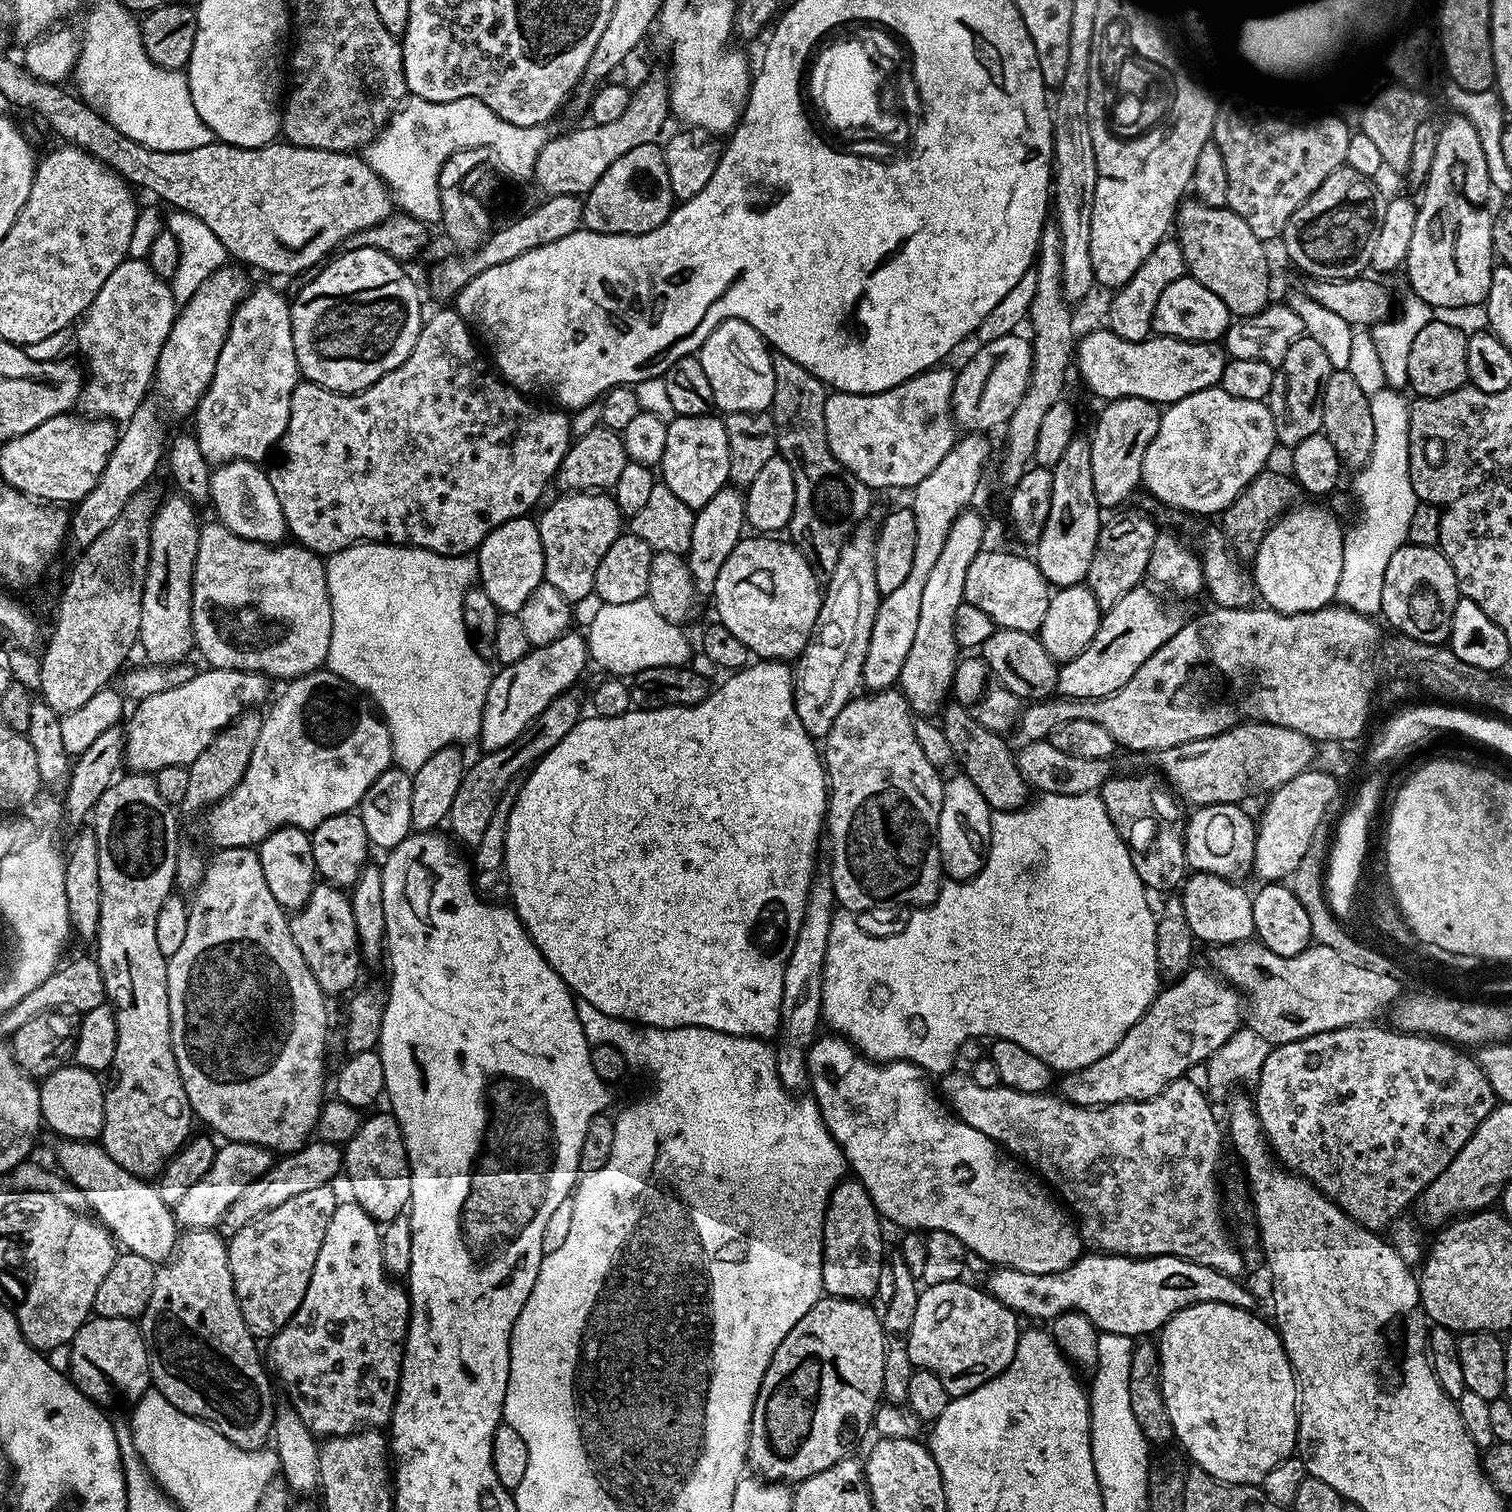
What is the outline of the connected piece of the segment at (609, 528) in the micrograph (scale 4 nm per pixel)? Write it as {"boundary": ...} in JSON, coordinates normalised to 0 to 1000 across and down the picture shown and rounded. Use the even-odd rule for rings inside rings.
{"boundary":[[[399,325],[376,325],[356,341],[357,358],[360,367],[360,384],[375,397],[383,398],[393,392],[393,380],[398,366],[411,354],[411,342],[407,330]]]}

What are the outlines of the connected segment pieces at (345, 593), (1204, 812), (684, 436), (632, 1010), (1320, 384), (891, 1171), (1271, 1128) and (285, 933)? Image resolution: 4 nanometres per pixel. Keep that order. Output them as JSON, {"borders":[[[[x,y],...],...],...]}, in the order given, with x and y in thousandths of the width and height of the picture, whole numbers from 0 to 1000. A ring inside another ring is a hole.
{"borders":[[[[235,360],[226,365],[222,365],[216,368],[217,376],[217,395],[220,401],[220,419],[218,419],[218,430],[217,431],[216,444],[226,448],[233,453],[236,458],[243,461],[249,471],[251,472],[254,479],[257,481],[258,491],[259,491],[259,502],[261,507],[265,511],[272,512],[282,504],[286,499],[293,495],[307,493],[309,489],[314,490],[317,485],[319,470],[321,467],[321,459],[324,456],[326,442],[323,442],[323,439],[319,433],[315,431],[312,423],[310,421],[308,411],[306,411],[306,398],[310,389],[315,386],[316,379],[315,371],[312,367],[293,368],[281,362],[271,362],[267,360]]],[[[797,532],[785,540],[783,546],[784,570],[788,577],[797,577],[810,582],[823,583],[829,579],[831,543],[822,537],[820,532]]],[[[474,274],[447,275],[442,280],[440,300],[435,310],[439,312],[438,320],[446,324],[446,327],[448,327],[454,335],[458,337],[467,335],[467,332],[470,332],[470,329],[472,329],[472,327],[475,327],[475,324],[482,319],[483,295],[478,277]]],[[[503,437],[503,437],[502,437],[502,438],[497,438],[497,438],[495,438],[495,440],[495,440],[495,441],[494,441],[494,442],[490,442],[490,442],[489,442],[489,443],[487,443],[487,444],[485,444],[485,444],[484,444],[484,445],[483,445],[483,446],[482,446],[482,447],[484,447],[484,448],[483,448],[483,448],[482,448],[482,450],[481,450],[481,450],[480,450],[480,451],[479,451],[479,452],[479,452],[479,453],[478,453],[478,454],[477,454],[477,455],[474,455],[474,454],[472,454],[472,455],[471,455],[471,456],[470,456],[470,457],[469,457],[469,459],[468,459],[468,461],[467,461],[467,462],[466,462],[466,464],[464,464],[464,465],[463,465],[463,466],[460,466],[460,466],[460,466],[460,467],[459,467],[459,468],[458,468],[458,468],[424,468],[424,469],[423,469],[423,470],[419,470],[419,470],[417,470],[417,471],[415,471],[415,472],[414,472],[414,472],[409,472],[409,475],[398,475],[398,474],[397,474],[397,474],[396,474],[396,473],[394,473],[394,472],[389,472],[389,473],[387,473],[387,474],[386,474],[386,474],[386,474],[386,475],[385,475],[385,476],[384,476],[384,477],[382,477],[382,478],[381,478],[381,479],[380,479],[380,480],[380,480],[380,483],[377,483],[377,485],[374,485],[374,488],[372,488],[372,491],[369,491],[369,493],[366,493],[366,494],[366,494],[366,495],[364,495],[364,495],[364,495],[364,496],[363,496],[363,497],[362,497],[362,498],[361,498],[361,499],[360,499],[360,500],[359,500],[359,501],[358,501],[358,501],[358,501],[358,502],[357,502],[357,503],[355,503],[355,503],[354,503],[354,505],[354,505],[354,505],[353,505],[353,506],[352,506],[352,507],[351,507],[351,509],[351,509],[351,510],[350,510],[350,511],[349,511],[349,511],[349,511],[349,513],[347,513],[347,513],[347,513],[347,514],[346,514],[346,516],[347,516],[347,515],[347,515],[347,516],[347,516],[347,519],[346,519],[346,518],[345,518],[345,519],[344,519],[344,519],[343,519],[343,524],[343,524],[343,525],[342,525],[342,526],[341,526],[341,530],[341,530],[341,530],[340,530],[340,532],[339,532],[339,535],[339,535],[339,536],[337,536],[337,540],[337,540],[337,545],[336,545],[336,546],[335,546],[335,546],[335,546],[335,554],[334,554],[334,569],[333,569],[333,573],[333,573],[333,576],[332,576],[332,577],[333,577],[333,579],[333,579],[333,579],[335,579],[335,579],[336,579],[336,590],[337,590],[337,591],[337,591],[337,592],[339,592],[339,596],[337,596],[337,598],[338,598],[338,600],[339,600],[339,601],[339,601],[339,601],[340,601],[340,603],[341,603],[341,604],[341,604],[341,606],[342,606],[342,606],[343,606],[343,607],[343,607],[343,608],[344,608],[344,608],[345,608],[345,610],[345,610],[345,610],[346,610],[346,611],[347,611],[347,614],[347,614],[347,615],[348,615],[348,616],[349,616],[349,616],[349,616],[349,620],[350,620],[350,620],[351,620],[351,621],[352,621],[352,622],[353,622],[353,623],[353,623],[353,626],[356,626],[356,628],[356,628],[356,629],[357,629],[357,630],[358,630],[358,631],[358,631],[358,634],[361,634],[361,636],[364,636],[364,639],[366,639],[366,642],[367,642],[367,642],[368,642],[368,643],[368,643],[368,644],[369,644],[369,645],[370,645],[370,646],[370,646],[370,646],[372,646],[372,647],[372,647],[372,647],[373,647],[373,648],[374,648],[374,649],[374,649],[374,649],[375,649],[375,650],[376,650],[376,654],[376,654],[376,655],[377,655],[377,655],[378,655],[378,656],[378,656],[378,658],[379,658],[379,659],[381,659],[381,660],[383,660],[383,661],[384,661],[384,661],[387,661],[387,662],[388,662],[388,663],[390,663],[390,665],[396,665],[396,668],[398,668],[398,671],[403,671],[403,671],[404,671],[404,672],[407,672],[407,673],[409,673],[409,673],[409,673],[409,674],[410,674],[410,675],[417,675],[417,675],[419,675],[419,676],[420,676],[420,677],[421,677],[421,677],[421,677],[421,678],[423,678],[423,679],[428,679],[428,679],[430,679],[430,680],[456,680],[456,679],[456,679],[456,679],[462,679],[462,679],[462,679],[462,680],[469,680],[469,681],[470,681],[470,681],[475,681],[475,682],[476,682],[476,683],[479,683],[479,683],[480,683],[480,684],[485,684],[485,685],[486,685],[486,685],[499,685],[499,686],[501,686],[501,687],[511,687],[511,686],[513,686],[513,685],[513,685],[513,685],[514,685],[514,683],[515,683],[515,681],[516,681],[516,666],[517,666],[517,665],[517,665],[517,647],[518,647],[518,646],[519,646],[519,645],[519,645],[519,644],[520,644],[520,636],[521,636],[521,636],[521,636],[521,634],[522,634],[522,634],[522,634],[522,631],[523,631],[523,630],[524,630],[524,629],[524,629],[524,628],[525,628],[525,623],[526,623],[526,622],[526,622],[526,621],[527,621],[527,620],[528,620],[528,616],[528,616],[528,615],[529,615],[529,613],[530,613],[530,612],[530,612],[530,607],[531,607],[531,606],[532,606],[532,605],[532,605],[532,604],[533,604],[533,599],[534,599],[534,599],[534,599],[534,589],[536,589],[536,588],[537,588],[537,583],[538,583],[538,581],[538,581],[538,580],[539,580],[539,579],[540,579],[540,579],[540,579],[540,577],[540,577],[540,560],[541,560],[541,560],[542,560],[542,558],[542,558],[542,552],[543,552],[543,554],[544,554],[544,551],[544,551],[544,550],[545,550],[545,550],[546,550],[546,548],[546,548],[546,540],[547,540],[547,538],[548,538],[548,524],[548,524],[548,523],[549,523],[549,522],[548,522],[548,520],[548,520],[548,514],[547,514],[547,513],[546,513],[546,511],[546,511],[546,510],[545,510],[545,504],[544,504],[544,502],[544,502],[544,497],[543,497],[543,495],[542,495],[542,495],[542,495],[542,494],[541,494],[541,492],[540,492],[540,490],[540,490],[540,489],[539,489],[539,489],[538,489],[538,487],[537,487],[537,487],[536,487],[536,486],[536,486],[536,485],[533,485],[533,483],[532,483],[532,482],[532,482],[532,481],[531,481],[531,480],[530,480],[530,478],[528,478],[528,472],[527,472],[527,472],[526,472],[526,464],[526,464],[526,462],[525,462],[525,444],[524,444],[524,442],[524,442],[524,442],[523,442],[523,441],[522,441],[522,440],[521,440],[521,439],[521,439],[521,438],[519,438],[519,438],[517,438],[517,437],[515,437],[515,437]]],[[[864,221],[858,224],[853,231],[851,231],[851,237],[848,237],[843,244],[843,253],[840,255],[837,267],[843,276],[845,294],[847,297],[854,298],[858,295],[858,292],[866,290],[866,287],[874,285],[875,263],[877,263],[878,253],[882,249],[882,245],[877,231]]],[[[555,684],[547,685],[543,685],[534,694],[536,725],[542,732],[542,739],[544,739],[546,745],[548,745],[548,749],[553,753],[554,758],[558,762],[558,767],[563,777],[568,780],[569,784],[574,788],[579,801],[587,809],[588,807],[589,809],[593,810],[595,813],[616,813],[617,815],[626,813],[628,816],[631,816],[631,819],[634,819],[638,822],[642,830],[648,831],[654,837],[666,837],[681,843],[702,841],[714,832],[717,827],[717,822],[714,818],[714,812],[707,801],[677,769],[673,769],[665,760],[659,757],[655,753],[652,753],[652,750],[639,745],[639,742],[634,740],[632,736],[629,735],[624,727],[618,722],[617,718],[616,720],[614,718],[614,712],[608,704],[603,704],[601,701],[589,701],[587,702],[575,701],[569,696],[566,695],[559,686]]],[[[910,679],[886,680],[874,684],[869,684],[866,687],[861,687],[858,689],[843,691],[839,695],[837,702],[835,702],[835,708],[829,715],[829,719],[831,719],[829,732],[836,751],[839,753],[839,758],[841,760],[841,764],[849,772],[858,778],[862,778],[870,786],[873,786],[876,792],[881,794],[896,810],[905,813],[915,813],[924,805],[928,805],[930,802],[929,798],[933,794],[934,796],[938,794],[939,790],[944,787],[944,783],[948,782],[948,779],[951,779],[951,776],[954,776],[956,771],[959,771],[964,761],[970,758],[970,755],[974,751],[977,745],[987,735],[990,726],[976,701],[972,696],[971,698],[968,696],[970,695],[952,687],[932,684],[925,681],[917,683],[915,680],[907,679]]],[[[146,561],[140,564],[135,573],[135,580],[126,595],[124,609],[123,610],[123,621],[116,631],[110,633],[111,644],[111,667],[112,668],[112,684],[114,694],[118,705],[118,710],[120,713],[120,718],[123,721],[123,726],[126,729],[129,740],[141,746],[144,752],[157,757],[169,757],[176,759],[181,763],[196,762],[209,748],[212,733],[216,729],[214,725],[214,695],[217,693],[217,664],[214,655],[210,652],[208,644],[205,644],[205,639],[202,639],[202,634],[200,634],[200,628],[194,624],[191,604],[188,603],[184,597],[181,597],[181,591],[179,591],[179,586],[176,586],[176,580],[173,579],[173,570],[171,563],[165,561]]]]}

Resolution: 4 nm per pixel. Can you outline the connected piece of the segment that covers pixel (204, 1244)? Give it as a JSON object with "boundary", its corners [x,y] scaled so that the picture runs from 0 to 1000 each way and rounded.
{"boundary":[[[124,813],[118,818],[116,825],[116,829],[110,835],[104,841],[103,847],[102,848],[102,856],[99,856],[99,861],[97,866],[91,872],[93,882],[95,884],[95,889],[98,892],[98,909],[103,920],[112,927],[112,930],[118,930],[120,935],[130,937],[132,939],[136,939],[136,941],[144,948],[147,948],[155,956],[162,958],[165,960],[174,958],[175,954],[178,954],[180,948],[180,942],[183,940],[183,929],[180,926],[180,915],[178,905],[173,899],[173,894],[169,892],[171,889],[170,884],[167,883],[166,880],[163,877],[163,872],[160,872],[159,862],[156,858],[156,854],[153,850],[153,843],[152,843],[152,835],[151,834],[151,823],[149,819],[142,813]]]}

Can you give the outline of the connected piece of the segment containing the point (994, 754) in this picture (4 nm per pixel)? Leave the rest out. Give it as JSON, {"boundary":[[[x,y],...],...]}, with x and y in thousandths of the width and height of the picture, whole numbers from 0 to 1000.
{"boundary":[[[625,465],[620,474],[622,481],[626,485],[626,489],[628,490],[630,503],[635,505],[634,510],[644,520],[647,520],[649,528],[657,536],[660,537],[670,537],[678,534],[681,531],[681,521],[676,515],[676,512],[672,506],[672,501],[670,495],[667,495],[667,492],[663,486],[660,484],[652,483],[649,478],[647,478],[634,465]]]}

